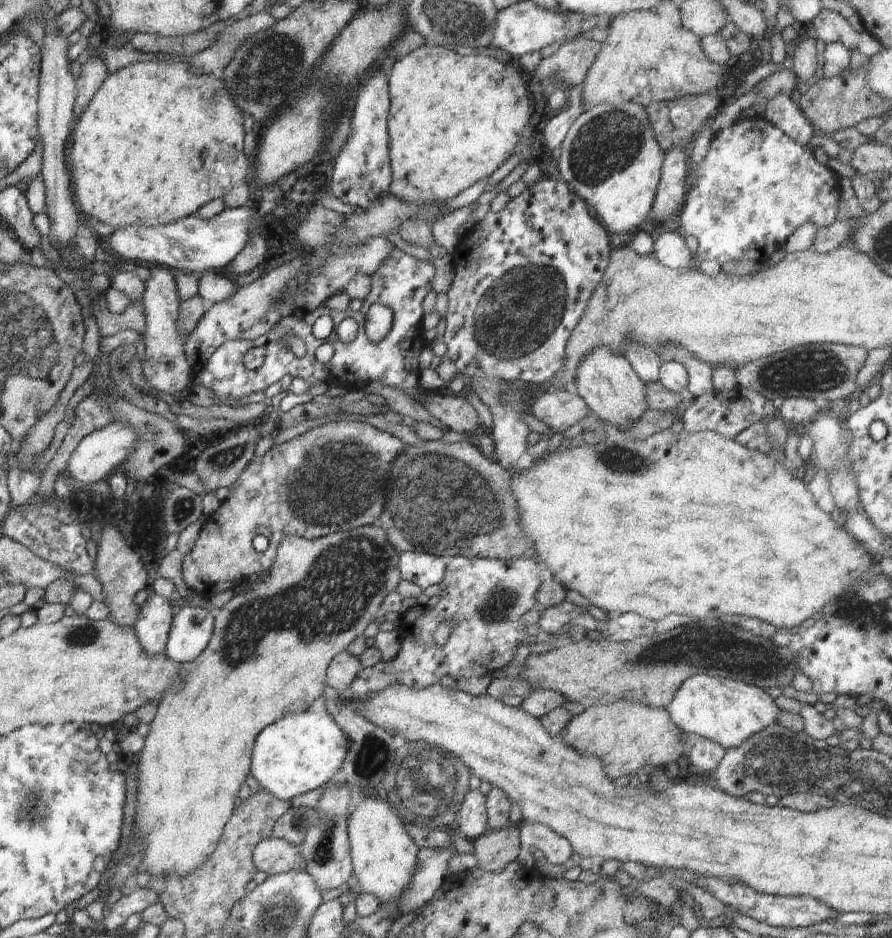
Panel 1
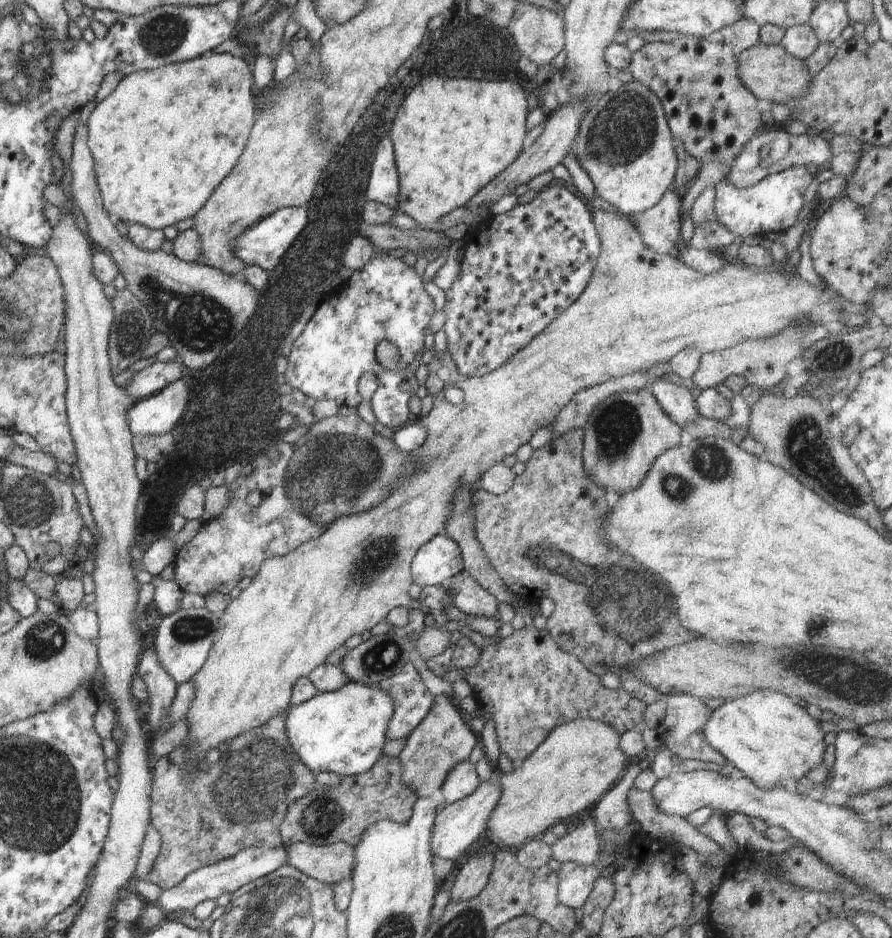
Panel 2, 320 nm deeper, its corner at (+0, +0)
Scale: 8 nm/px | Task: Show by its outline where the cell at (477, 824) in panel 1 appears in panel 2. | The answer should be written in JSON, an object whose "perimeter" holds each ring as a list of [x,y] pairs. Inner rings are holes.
{"perimeter":[[[470,759],[460,761],[451,768],[441,784],[441,792],[449,802],[458,801],[469,795],[480,782],[480,777]]]}

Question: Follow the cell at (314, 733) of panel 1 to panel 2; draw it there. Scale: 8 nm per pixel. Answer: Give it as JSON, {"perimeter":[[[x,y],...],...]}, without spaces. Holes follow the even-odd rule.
{"perimeter":[[[348,681],[336,690],[318,693],[310,700],[290,708],[286,719],[286,732],[296,756],[310,771],[331,772],[341,777],[356,776],[368,772],[382,755],[393,712],[390,695],[382,687]]]}

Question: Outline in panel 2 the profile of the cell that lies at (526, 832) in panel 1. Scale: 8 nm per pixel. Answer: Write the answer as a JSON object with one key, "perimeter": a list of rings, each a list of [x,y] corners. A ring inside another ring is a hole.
{"perimeter":[[[603,862],[592,866],[580,866],[574,863],[564,863],[557,872],[559,880],[558,898],[567,907],[582,908],[593,889],[594,881],[603,870]]]}

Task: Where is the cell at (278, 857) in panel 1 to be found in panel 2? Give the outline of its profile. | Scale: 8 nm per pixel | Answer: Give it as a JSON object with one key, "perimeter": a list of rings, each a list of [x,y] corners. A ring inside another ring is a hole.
{"perimeter":[[[337,842],[331,845],[311,845],[308,843],[291,844],[287,850],[287,864],[301,870],[310,878],[332,886],[337,882],[350,879],[355,863],[355,847],[348,843]]]}

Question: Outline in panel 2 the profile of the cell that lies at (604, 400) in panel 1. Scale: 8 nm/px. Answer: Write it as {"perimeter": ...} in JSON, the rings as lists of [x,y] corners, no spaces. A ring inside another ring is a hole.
{"perimeter":[[[650,389],[613,394],[601,402],[588,417],[583,438],[585,478],[608,491],[610,500],[638,488],[654,461],[668,449],[685,440],[681,428],[662,410]]]}

